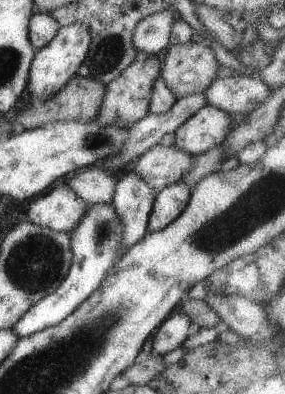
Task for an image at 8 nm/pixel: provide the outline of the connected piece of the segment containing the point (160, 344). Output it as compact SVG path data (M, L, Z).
M183 311L181 314L168 316L154 336L154 352L160 357L164 357L165 354L182 347L184 342L189 339L188 329L190 324L191 321Z

